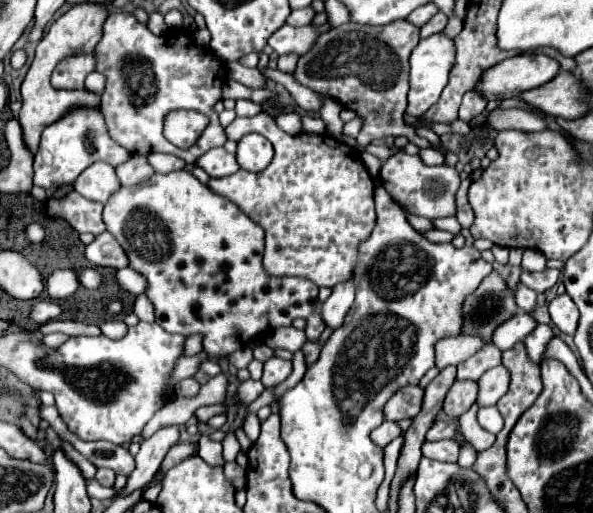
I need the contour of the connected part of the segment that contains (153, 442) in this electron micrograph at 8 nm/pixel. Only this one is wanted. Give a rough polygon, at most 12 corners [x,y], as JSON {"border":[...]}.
{"border":[[165,427],[141,443],[137,469],[117,497],[145,487],[169,447],[179,441],[177,427]]}

